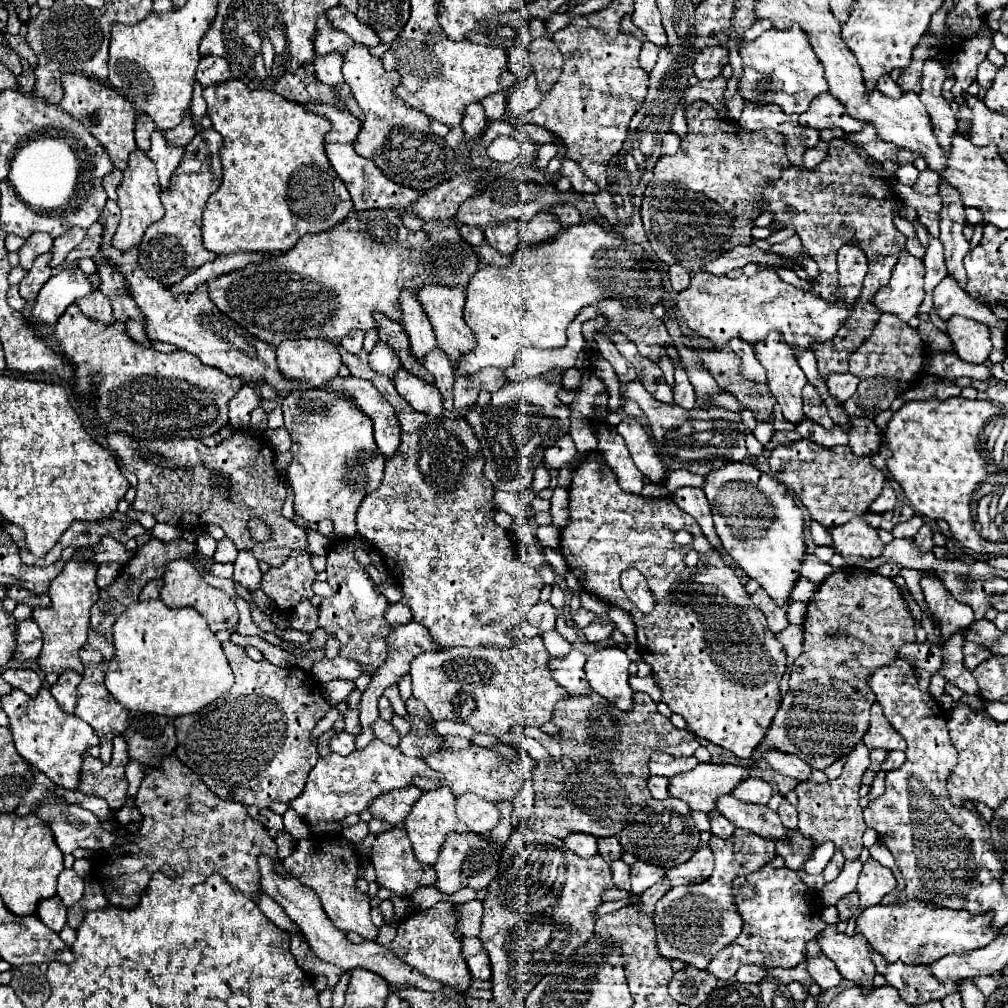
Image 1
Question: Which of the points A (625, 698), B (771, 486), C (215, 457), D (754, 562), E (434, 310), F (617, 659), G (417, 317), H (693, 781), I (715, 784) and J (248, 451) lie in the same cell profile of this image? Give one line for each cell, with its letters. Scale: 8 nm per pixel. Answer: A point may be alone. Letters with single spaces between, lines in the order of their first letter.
A F
B D
C J
E
G
H I

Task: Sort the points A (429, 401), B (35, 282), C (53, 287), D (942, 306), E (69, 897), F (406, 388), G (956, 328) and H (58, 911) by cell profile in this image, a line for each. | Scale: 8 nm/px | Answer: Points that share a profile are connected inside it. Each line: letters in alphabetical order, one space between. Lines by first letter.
A F
B
C
D
E
G
H

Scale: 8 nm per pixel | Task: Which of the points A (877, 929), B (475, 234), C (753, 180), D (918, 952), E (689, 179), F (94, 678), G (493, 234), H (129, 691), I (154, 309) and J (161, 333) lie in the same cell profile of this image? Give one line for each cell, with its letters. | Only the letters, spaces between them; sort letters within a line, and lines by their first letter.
A D
B
C E
F
G
H
I J

